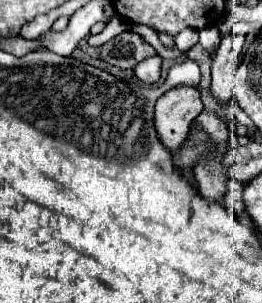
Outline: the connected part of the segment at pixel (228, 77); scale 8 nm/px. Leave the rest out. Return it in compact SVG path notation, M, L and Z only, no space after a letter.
M232 32L226 36L218 48L218 52L212 58L212 96L224 106L232 100L232 88L234 88L234 72L240 66L240 54L244 46L244 36Z

